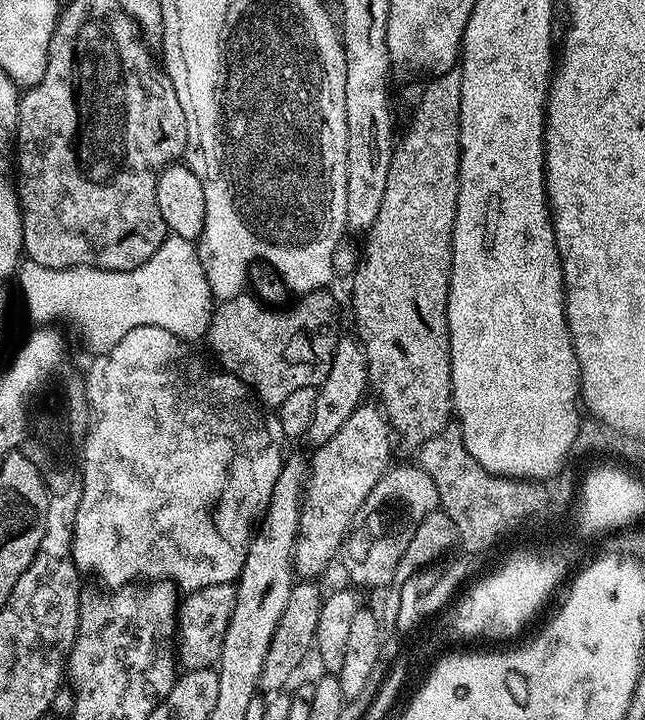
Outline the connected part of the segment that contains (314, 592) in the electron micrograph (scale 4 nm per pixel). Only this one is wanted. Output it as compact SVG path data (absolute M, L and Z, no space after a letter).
M304 578L293 583L290 599L286 601L286 610L282 610L282 618L278 618L278 626L274 630L274 638L270 642L270 650L266 650L266 662L262 662L259 691L271 694L287 689L288 679L304 664L304 659L313 655L316 647L316 631L318 630L318 610L322 610L324 596L320 592L319 583Z

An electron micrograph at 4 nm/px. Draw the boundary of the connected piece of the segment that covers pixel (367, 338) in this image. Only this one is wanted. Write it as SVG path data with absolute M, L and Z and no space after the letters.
M459 67L451 68L446 74L441 76L431 77L427 81L428 84L424 88L424 93L420 96L420 101L416 104L416 113L412 116L412 121L408 124L408 129L404 132L404 137L399 137L398 143L395 145L392 153L392 161L390 162L390 174L386 174L386 194L382 194L382 210L378 210L378 218L374 218L371 228L367 229L366 236L368 241L364 244L364 257L360 260L360 265L356 268L356 277L352 280L352 312L356 315L355 335L358 337L361 344L364 346L366 354L366 362L368 363L368 383L371 391L376 391L375 399L378 401L379 407L382 409L385 416L388 417L389 424L392 425L392 431L406 447L412 450L419 449L420 445L424 444L434 434L438 434L443 428L449 427L450 421L454 416L452 406L452 359L450 358L450 334L448 333L448 283L450 282L450 274L452 273L452 231L454 230L454 218L456 217L456 207L458 206L458 190L460 189L460 111L462 110L462 74Z

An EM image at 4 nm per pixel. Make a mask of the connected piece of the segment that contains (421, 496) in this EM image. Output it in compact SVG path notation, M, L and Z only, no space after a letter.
M419 466L412 468L389 467L388 473L370 490L366 502L354 514L348 535L338 553L339 563L344 563L353 585L364 588L380 588L396 580L398 562L406 554L406 544L414 538L414 530L426 518L437 511L440 495L430 478Z

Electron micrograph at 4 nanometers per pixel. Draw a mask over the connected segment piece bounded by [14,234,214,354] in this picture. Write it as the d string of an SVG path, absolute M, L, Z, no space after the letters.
M171 234L162 242L162 246L158 246L158 250L154 250L154 254L146 262L142 262L142 266L138 266L129 272L111 272L105 268L89 268L87 266L82 268L47 268L46 266L38 266L38 262L29 260L27 258L21 259L20 267L14 273L14 281L20 287L20 296L24 299L24 312L33 321L36 326L48 326L61 316L74 331L80 335L80 340L86 347L92 351L92 354L99 354L102 352L109 352L109 350L119 342L124 335L130 330L134 330L138 326L158 326L162 330L170 330L170 334L174 334L179 340L185 342L203 341L208 335L208 327L212 321L212 310L214 307L214 297L210 290L210 282L206 282L206 274L202 270L202 262L198 262L198 254L196 253L196 246L193 241L182 238L181 236L173 236Z

